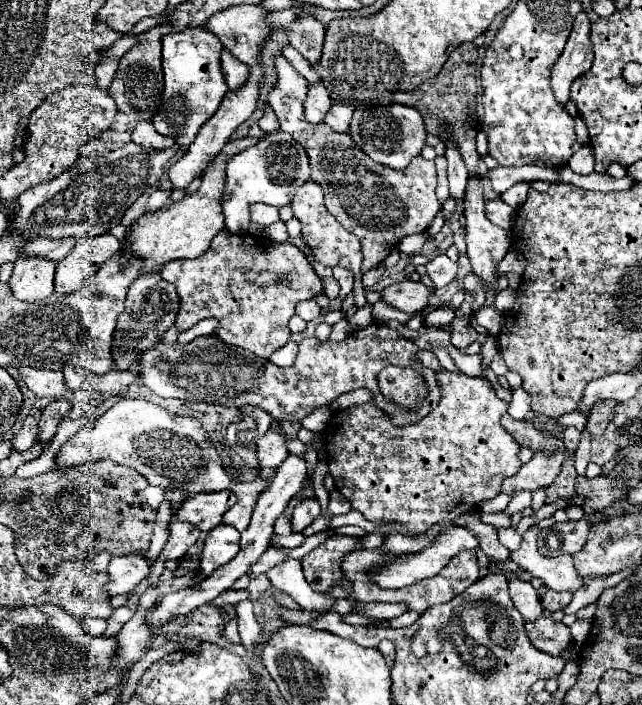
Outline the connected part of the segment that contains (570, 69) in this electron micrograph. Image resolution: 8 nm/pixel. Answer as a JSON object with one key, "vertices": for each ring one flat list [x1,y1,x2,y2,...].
{"vertices":[[580,11,574,17,574,27,568,37,568,43,552,67,552,89,558,103,566,103,570,99,570,83,586,73,592,67,594,49,590,41,590,19,586,11]]}

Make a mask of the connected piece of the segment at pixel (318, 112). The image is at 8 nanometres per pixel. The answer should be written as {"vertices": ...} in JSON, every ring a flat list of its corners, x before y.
{"vertices":[[320,83,310,85,306,101,304,101,306,121,312,123,312,125,322,125,324,123,324,115,328,113,330,105,332,105,332,99,330,99,328,91]]}

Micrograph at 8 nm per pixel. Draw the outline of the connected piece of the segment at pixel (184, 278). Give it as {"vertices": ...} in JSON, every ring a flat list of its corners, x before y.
{"vertices":[[220,231,214,239,210,249,196,257,196,259,178,259,170,261,160,269,160,277,168,283,176,285,180,295,180,313,176,317,176,327,180,331,190,329,204,317,216,317,220,321,216,335,230,345,242,347,246,351,256,353,258,357,268,359,276,349,288,343,290,329,288,319,294,315,294,303,302,299,312,299,316,293,322,291,322,281,314,273,312,265,306,261,304,253,292,243,274,243,262,235,230,235,230,231]]}

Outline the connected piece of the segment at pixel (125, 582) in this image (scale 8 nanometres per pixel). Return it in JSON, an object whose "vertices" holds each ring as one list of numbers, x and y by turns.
{"vertices":[[134,551,130,555,114,555,108,565,110,581,106,591,110,597,130,593,142,579,146,579,150,569,148,551]]}

